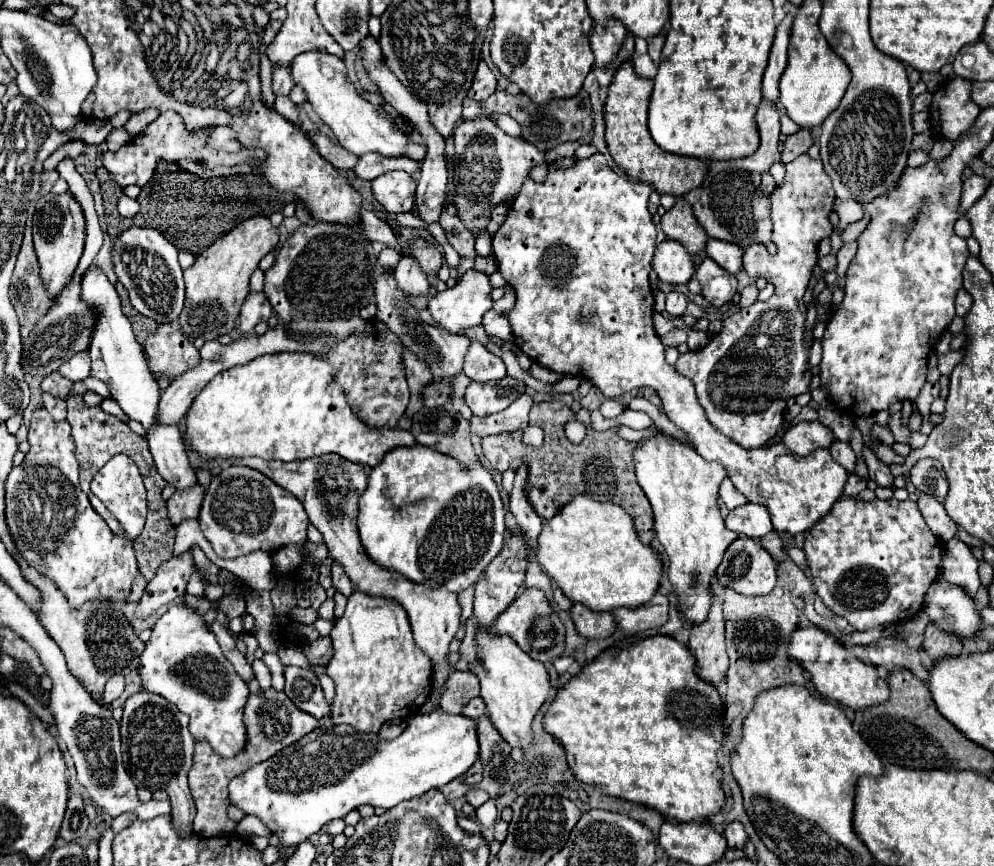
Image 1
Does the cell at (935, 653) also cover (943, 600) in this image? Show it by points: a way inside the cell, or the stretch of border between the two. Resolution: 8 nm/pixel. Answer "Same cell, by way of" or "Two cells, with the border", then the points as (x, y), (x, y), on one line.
Two cells, with the border (929, 621), (936, 623), (942, 630), (953, 632), (955, 635), (957, 635), (957, 637), (959, 637), (959, 639), (963, 640), (966, 643)

